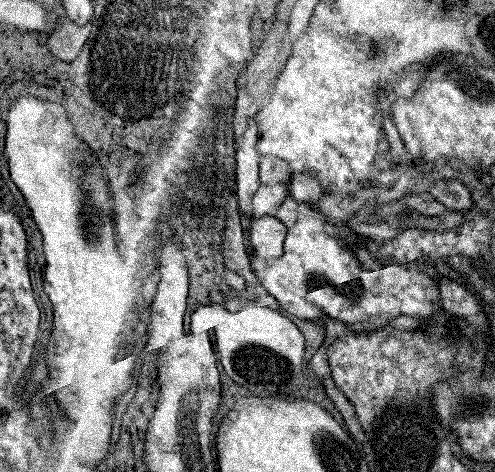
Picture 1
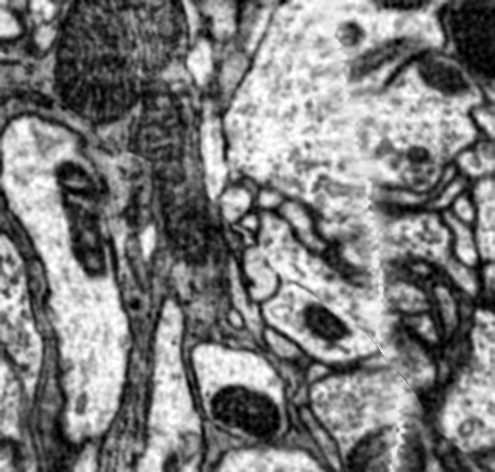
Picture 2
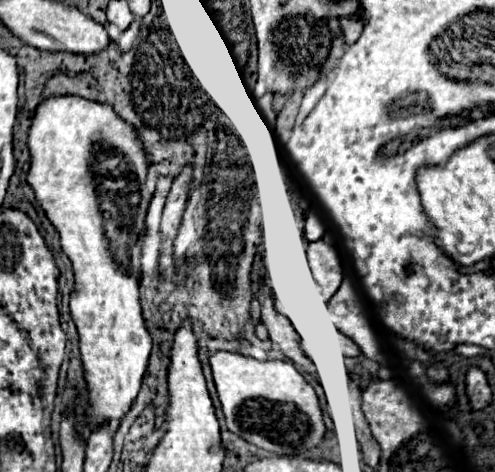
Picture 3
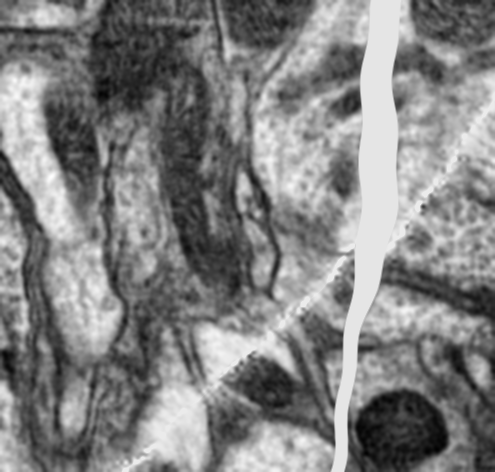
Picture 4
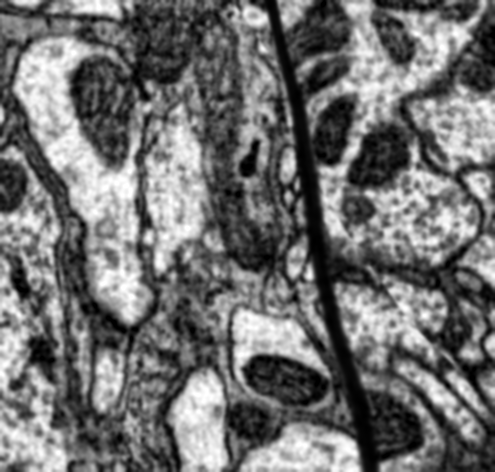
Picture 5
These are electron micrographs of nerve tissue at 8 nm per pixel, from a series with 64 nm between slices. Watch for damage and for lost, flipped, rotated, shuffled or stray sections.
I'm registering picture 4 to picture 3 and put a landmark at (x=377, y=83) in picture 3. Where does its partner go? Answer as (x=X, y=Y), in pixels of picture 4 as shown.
(x=340, y=34)

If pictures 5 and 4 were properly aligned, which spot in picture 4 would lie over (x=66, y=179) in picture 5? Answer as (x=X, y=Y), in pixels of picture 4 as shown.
(x=34, y=194)

